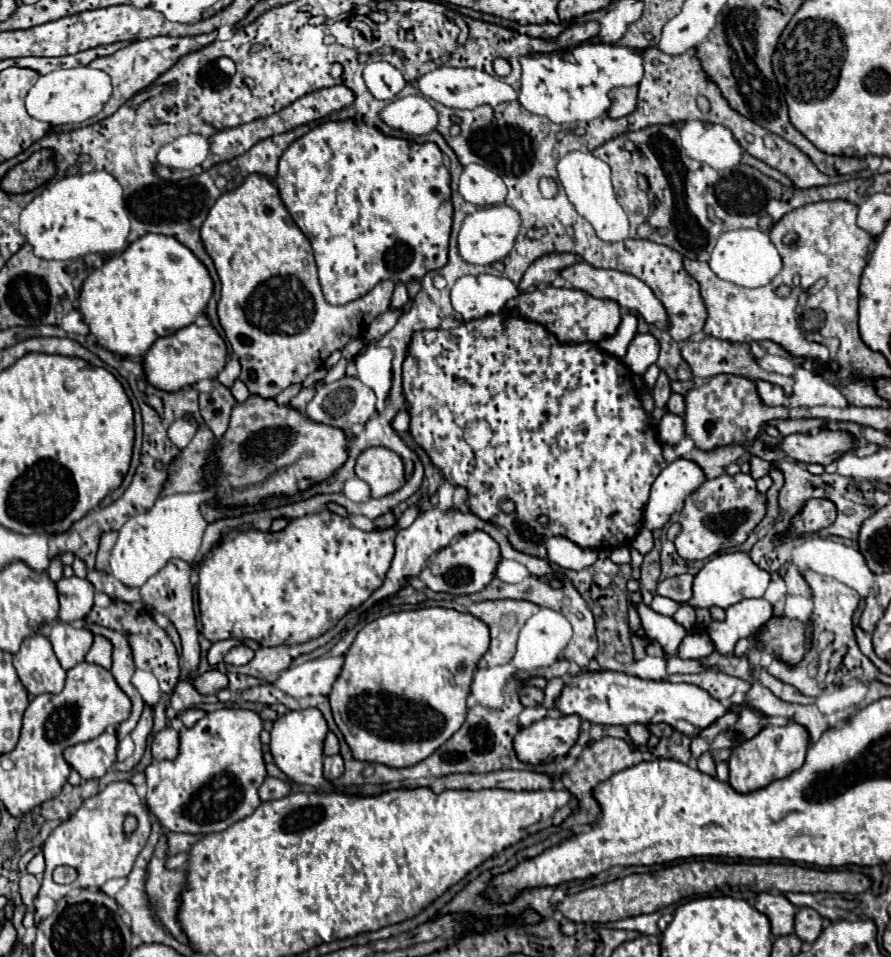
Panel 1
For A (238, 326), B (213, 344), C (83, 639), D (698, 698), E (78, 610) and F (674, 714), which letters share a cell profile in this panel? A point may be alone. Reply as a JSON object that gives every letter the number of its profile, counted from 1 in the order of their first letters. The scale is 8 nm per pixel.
{"A":1,"B":2,"C":3,"D":4,"E":5,"F":4}

